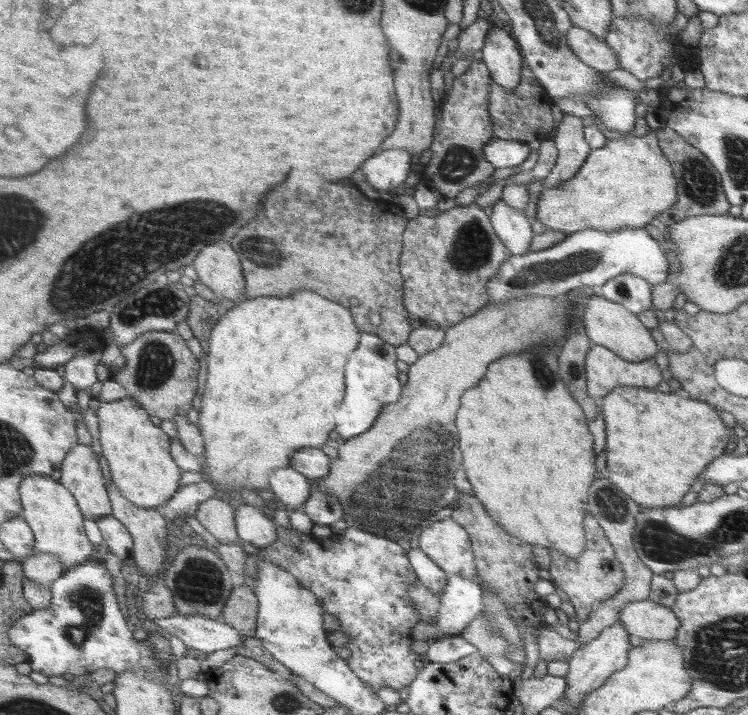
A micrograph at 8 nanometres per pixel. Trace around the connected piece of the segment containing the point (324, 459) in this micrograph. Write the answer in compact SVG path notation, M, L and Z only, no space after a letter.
M319 448L300 449L291 453L290 468L308 479L322 479L331 472L331 458Z

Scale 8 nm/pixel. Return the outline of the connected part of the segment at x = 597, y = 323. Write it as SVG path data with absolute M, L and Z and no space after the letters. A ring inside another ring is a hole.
M599 293L592 296L584 308L584 334L594 345L602 345L615 351L620 358L630 362L642 362L652 358L661 349L658 341L650 334L650 329L640 323L639 318L620 303L612 302Z

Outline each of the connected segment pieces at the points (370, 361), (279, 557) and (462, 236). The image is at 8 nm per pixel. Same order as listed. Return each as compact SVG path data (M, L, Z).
M365 333L360 346L352 352L347 362L346 386L346 396L334 414L334 430L341 436L341 441L366 433L378 420L382 410L400 398L402 384L398 380L394 348L378 335Z
M276 524L277 538L268 546L260 547L259 553L246 554L244 574L249 585L259 576L259 568L254 567L254 562L270 561L287 569L288 573L295 575L299 582L313 591L319 601L329 613L332 613L340 623L338 630L343 630L349 636L346 648L352 651L346 662L354 669L355 674L367 683L377 694L381 687L390 687L396 691L410 686L416 678L416 654L410 650L410 630L418 622L419 610L409 593L412 581L416 581L416 574L404 548L387 536L372 534L371 531L356 527L348 527L344 535L330 533L326 541L319 541L312 535L302 533L296 529L284 528Z
M472 203L470 206L455 207L438 216L419 215L407 223L403 233L402 275L407 310L420 319L430 319L442 328L458 325L466 316L479 312L488 303L488 282L499 274L500 269L511 258L511 251L504 246L502 239L492 230L488 214Z

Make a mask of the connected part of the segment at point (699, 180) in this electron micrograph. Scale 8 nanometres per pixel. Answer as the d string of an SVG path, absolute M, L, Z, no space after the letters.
M661 126L656 132L659 138L659 146L663 149L663 153L671 161L674 167L674 175L678 179L679 202L672 209L664 210L658 218L656 223L660 226L670 226L681 222L682 220L704 215L720 216L728 212L730 204L726 200L726 192L723 190L723 181L719 171L716 170L715 165L703 153L703 151L696 149L691 143L679 135L675 130L666 126Z

